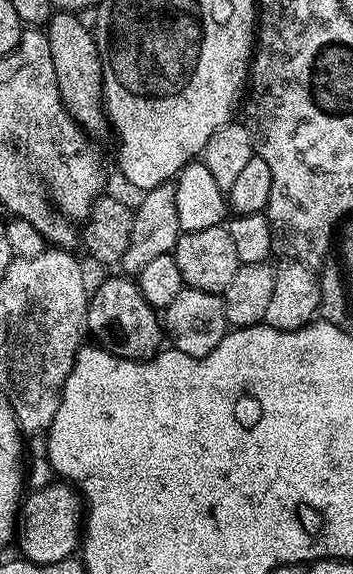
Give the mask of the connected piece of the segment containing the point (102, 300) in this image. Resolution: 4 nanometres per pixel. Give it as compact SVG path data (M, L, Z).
M126 275L110 277L89 294L90 306L86 308L86 329L102 348L129 361L150 361L164 345L164 325L159 310L144 299L137 280Z

